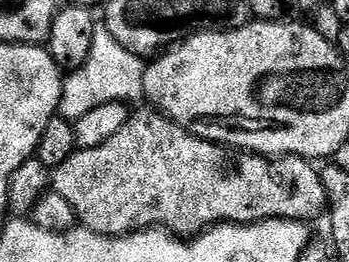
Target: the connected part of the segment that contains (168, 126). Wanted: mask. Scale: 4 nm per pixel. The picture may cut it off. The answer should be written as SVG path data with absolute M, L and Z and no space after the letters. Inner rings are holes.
M143 107L140 113L132 112L125 127L121 127L121 131L117 131L117 135L113 135L113 139L101 143L101 147L76 148L75 153L69 155L69 159L65 159L65 163L61 163L61 167L57 167L52 172L50 188L57 195L61 195L61 199L68 201L69 207L73 207L76 222L82 228L100 233L102 237L126 237L132 233L156 227L166 229L172 235L198 235L207 232L208 229L216 225L253 225L257 221L311 223L314 217L319 217L322 213L324 216L325 210L328 208L327 192L323 186L320 170L318 168L315 170L311 165L314 164L306 157L263 157L260 153L246 153L243 149L233 149L229 145L218 145L215 141L206 141L193 135L189 130L181 128L176 121L170 121L165 114L154 108Z

